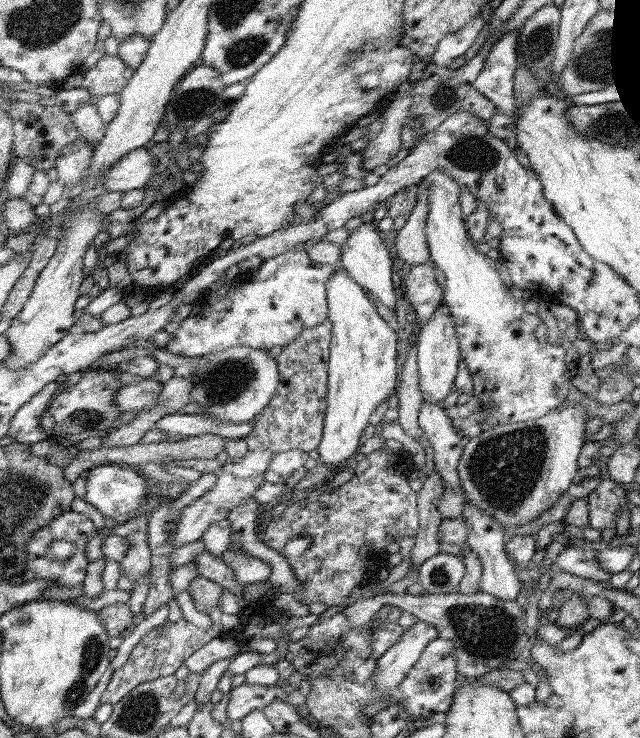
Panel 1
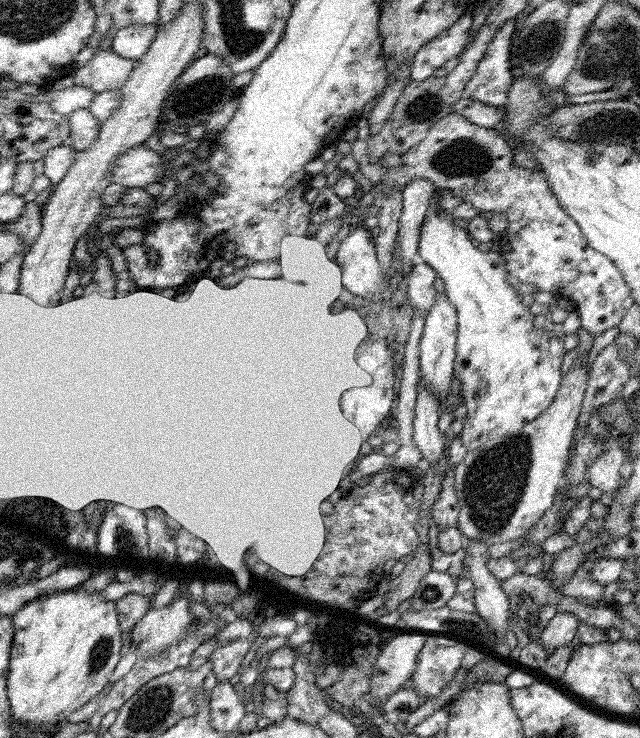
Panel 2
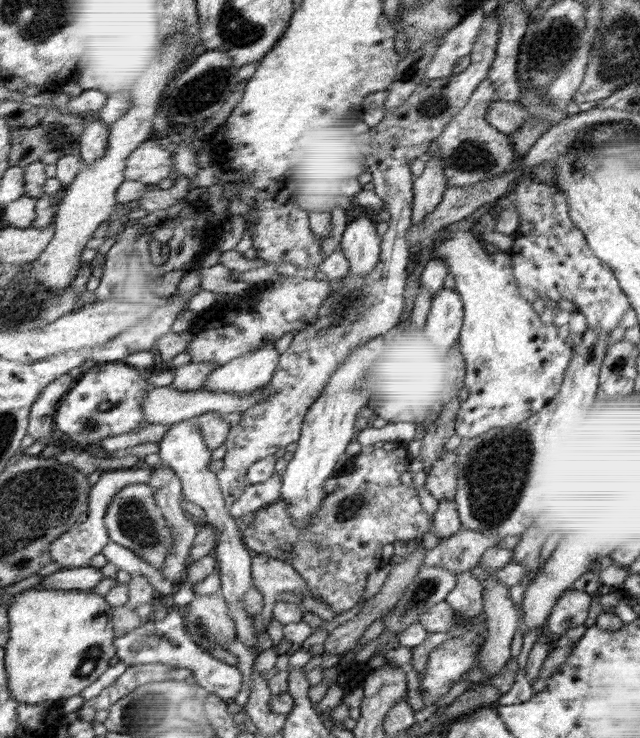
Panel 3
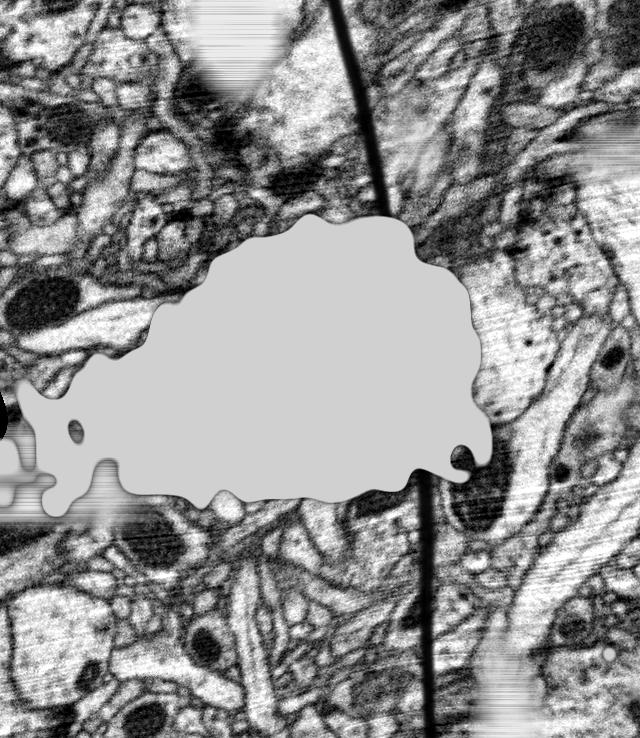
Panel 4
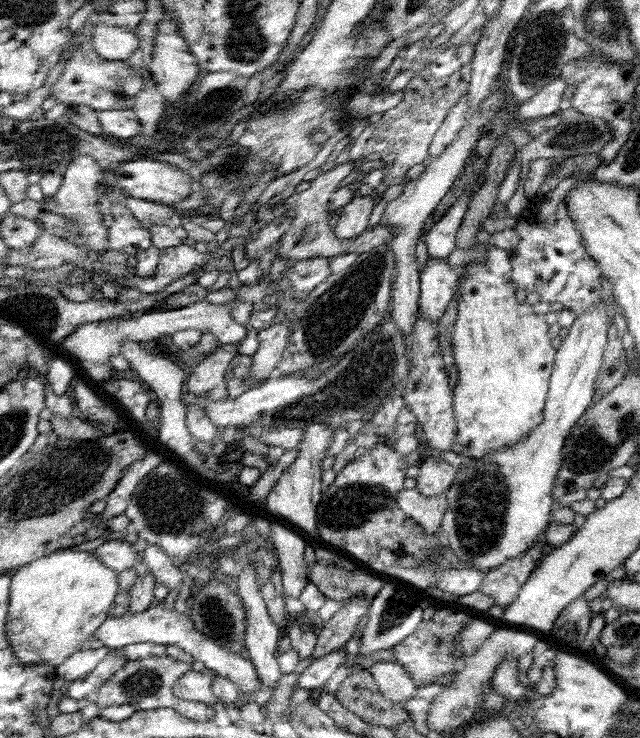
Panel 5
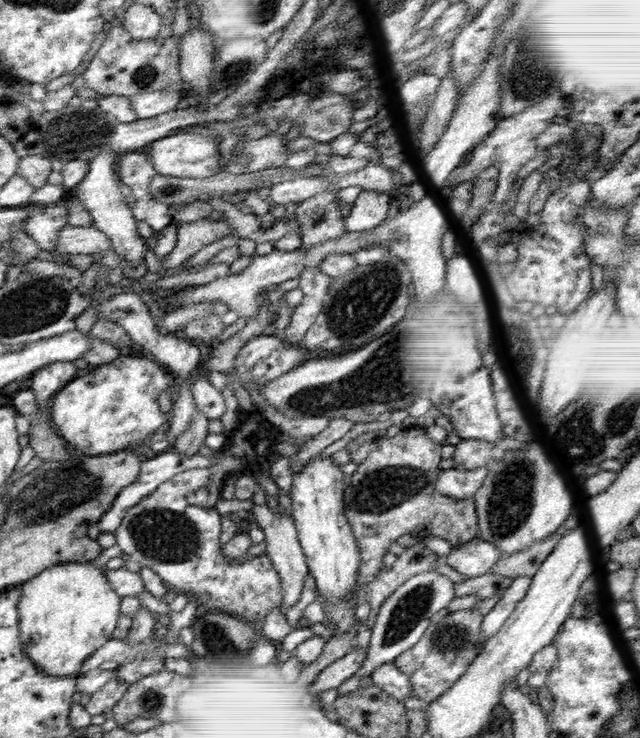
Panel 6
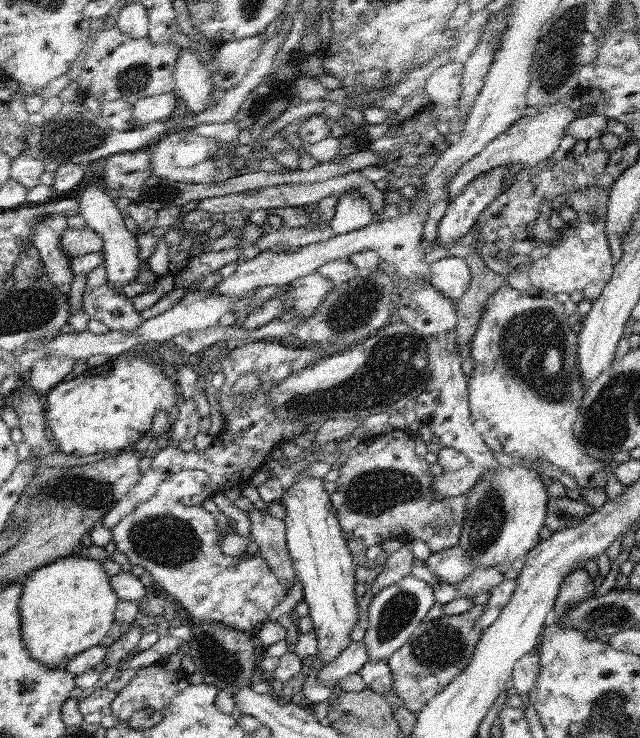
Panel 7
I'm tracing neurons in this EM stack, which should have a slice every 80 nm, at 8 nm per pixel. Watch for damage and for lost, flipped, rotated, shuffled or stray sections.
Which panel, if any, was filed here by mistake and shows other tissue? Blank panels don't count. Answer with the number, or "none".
none

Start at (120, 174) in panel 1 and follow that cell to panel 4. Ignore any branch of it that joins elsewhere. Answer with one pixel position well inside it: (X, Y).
(161, 153)

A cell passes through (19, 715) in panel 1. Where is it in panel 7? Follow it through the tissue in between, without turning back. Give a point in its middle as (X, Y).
(69, 606)

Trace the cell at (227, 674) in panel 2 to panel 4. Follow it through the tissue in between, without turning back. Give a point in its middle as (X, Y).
(159, 657)

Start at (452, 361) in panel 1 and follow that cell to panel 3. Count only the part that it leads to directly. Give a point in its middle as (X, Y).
(444, 323)

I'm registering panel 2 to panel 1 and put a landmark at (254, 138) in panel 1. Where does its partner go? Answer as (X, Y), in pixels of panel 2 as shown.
(254, 142)

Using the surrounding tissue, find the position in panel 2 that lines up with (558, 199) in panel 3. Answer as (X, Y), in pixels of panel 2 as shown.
(552, 192)

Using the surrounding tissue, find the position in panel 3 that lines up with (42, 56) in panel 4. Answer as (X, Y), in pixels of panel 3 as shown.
(38, 73)

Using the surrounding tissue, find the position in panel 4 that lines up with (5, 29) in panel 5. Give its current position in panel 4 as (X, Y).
(34, 4)

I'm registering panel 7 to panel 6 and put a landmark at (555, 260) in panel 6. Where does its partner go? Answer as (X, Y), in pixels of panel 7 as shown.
(578, 250)

